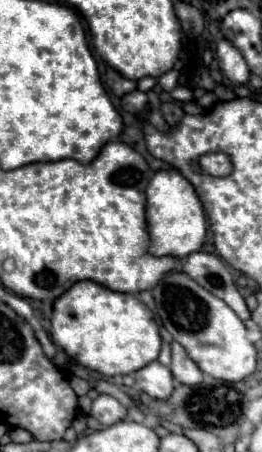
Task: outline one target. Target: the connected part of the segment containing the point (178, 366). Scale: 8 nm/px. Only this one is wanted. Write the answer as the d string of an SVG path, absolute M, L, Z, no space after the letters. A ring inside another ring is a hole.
M171 342L171 372L173 372L173 378L181 384L187 384L187 386L193 386L197 382L201 382L203 378L203 372L199 370L199 366L187 356L187 352L183 350L183 346L179 342Z

